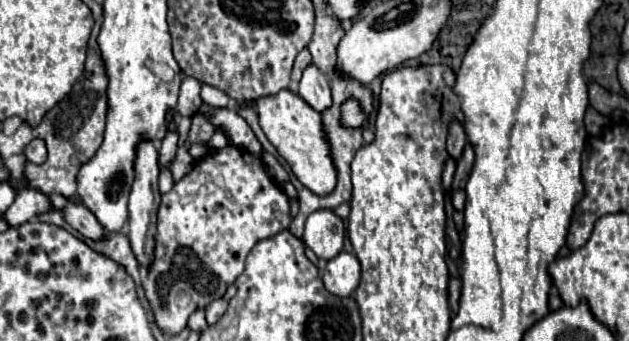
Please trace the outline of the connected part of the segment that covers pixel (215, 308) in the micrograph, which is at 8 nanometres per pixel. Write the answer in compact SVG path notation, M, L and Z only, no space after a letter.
M224 298L214 300L212 304L208 304L206 306L206 322L208 324L216 324L222 318L222 314L226 312L226 308L228 308L228 302Z

